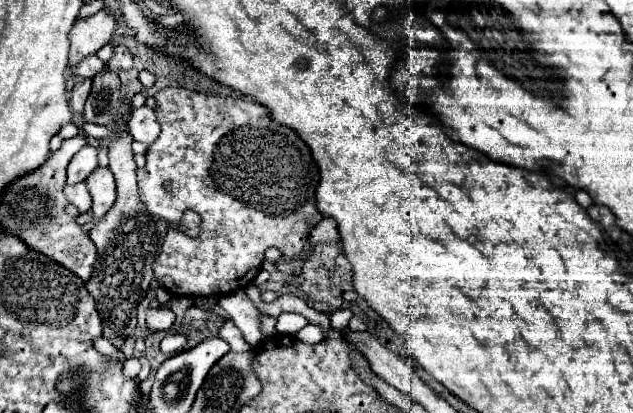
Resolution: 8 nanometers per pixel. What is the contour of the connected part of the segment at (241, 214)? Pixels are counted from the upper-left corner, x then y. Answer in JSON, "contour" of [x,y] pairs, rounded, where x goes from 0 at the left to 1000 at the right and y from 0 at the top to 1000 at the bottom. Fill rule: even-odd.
{"contour":[[[283,211],[254,215],[254,220],[245,225],[245,235],[248,235],[248,249],[251,249],[248,293],[254,303],[254,322],[245,337],[245,346],[239,346],[235,361],[232,361],[229,404],[216,409],[220,472],[223,472],[226,496],[232,501],[235,516],[242,516],[242,521],[248,521],[254,530],[264,530],[270,540],[270,550],[267,550],[267,559],[261,569],[261,584],[258,584],[258,608],[254,608],[251,627],[242,642],[245,676],[270,714],[280,714],[280,719],[286,719],[286,714],[295,714],[295,719],[349,719],[349,714],[359,714],[365,705],[374,705],[378,695],[387,695],[390,685],[400,685],[400,676],[409,661],[409,646],[415,637],[415,613],[419,613],[422,598],[438,598],[457,627],[469,622],[479,608],[479,598],[482,598],[482,588],[488,579],[488,564],[491,564],[491,550],[494,550],[494,521],[498,521],[498,545],[510,530],[510,521],[498,501],[498,453],[504,443],[504,409],[501,409],[501,395],[491,380],[491,366],[488,366],[485,346],[463,312],[434,298],[425,283],[425,269],[415,254],[409,254],[403,245],[393,245],[393,240],[384,240],[384,235],[324,230],[324,225],[305,225],[305,220],[283,215]],[[295,506],[318,521],[318,564],[314,564],[314,574],[295,574],[292,564],[286,564],[280,554],[280,545],[283,545],[283,535],[286,535],[286,525],[289,525],[289,516]]]}

